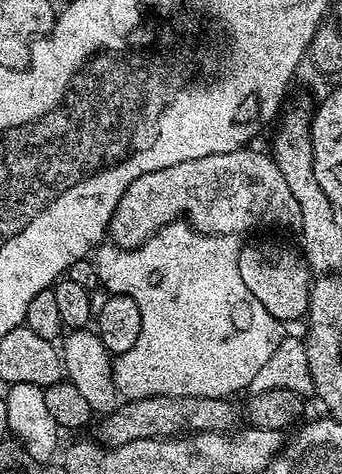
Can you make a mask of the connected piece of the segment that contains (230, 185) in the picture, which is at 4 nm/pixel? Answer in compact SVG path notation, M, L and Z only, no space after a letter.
M253 148L236 149L219 155L203 155L203 159L187 159L187 163L175 163L175 167L163 167L163 171L151 171L147 175L139 175L139 179L135 179L135 183L131 183L131 187L127 187L127 191L123 191L123 195L111 215L108 240L120 249L134 249L144 243L148 237L155 235L164 225L170 225L171 222L178 219L188 221L200 233L218 233L219 235L246 235L245 233L259 228L260 225L265 229L285 229L288 225L296 226L301 220L299 203L295 201L295 195L291 195L291 187L287 187L287 179L283 179L283 171L279 171L277 162L268 152L260 153L259 150Z

